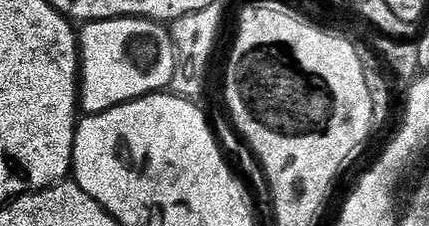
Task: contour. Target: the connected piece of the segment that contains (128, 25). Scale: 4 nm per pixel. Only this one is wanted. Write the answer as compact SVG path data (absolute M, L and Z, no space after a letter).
M110 18L104 22L88 22L78 31L79 35L79 105L84 115L100 114L114 106L120 106L126 102L132 102L138 98L143 98L147 94L157 94L166 91L170 87L175 75L175 60L177 51L175 42L171 38L171 31L162 22L154 22L151 18Z

